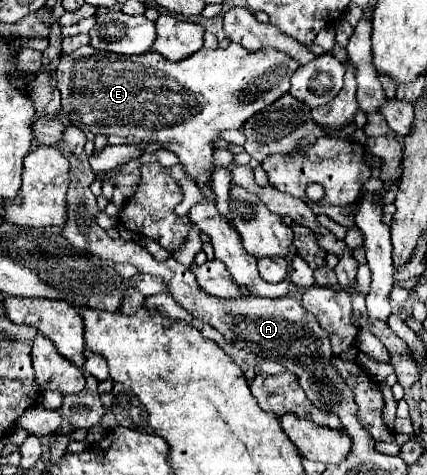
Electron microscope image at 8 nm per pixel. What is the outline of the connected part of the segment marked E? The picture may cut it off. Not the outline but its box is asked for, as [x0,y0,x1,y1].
[56,45,298,299]

